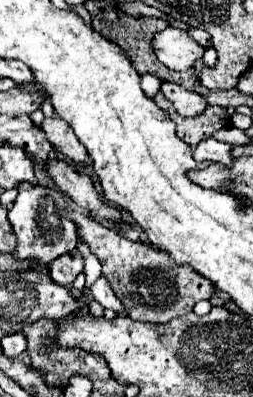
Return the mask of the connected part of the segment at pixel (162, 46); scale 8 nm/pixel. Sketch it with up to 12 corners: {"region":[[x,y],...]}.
{"region":[[186,30],[154,34],[156,58],[170,70],[186,70],[204,54]]}

